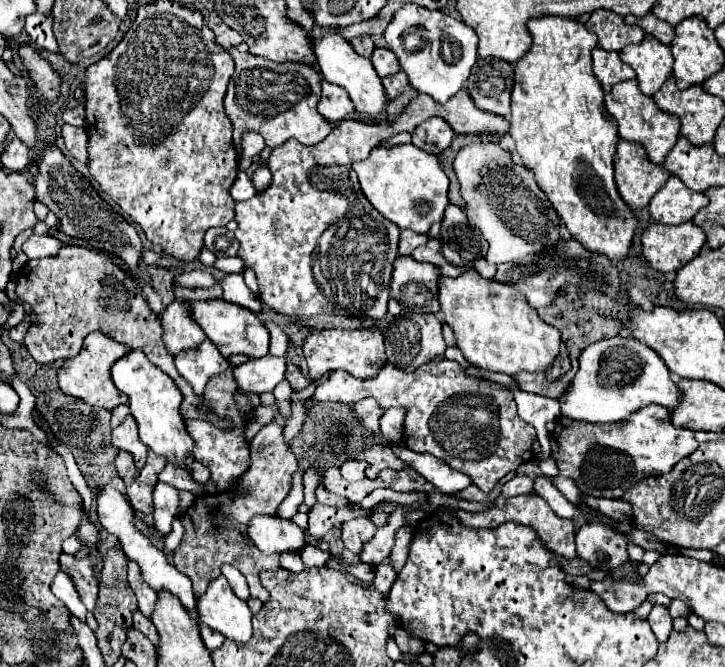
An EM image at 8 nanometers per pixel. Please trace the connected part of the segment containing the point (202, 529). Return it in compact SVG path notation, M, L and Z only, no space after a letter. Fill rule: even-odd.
M272 421L266 427L262 427L250 443L250 469L240 477L240 483L248 489L248 495L240 497L234 491L218 495L202 495L180 517L186 533L182 543L174 551L172 565L180 573L190 577L196 595L202 595L206 591L206 585L220 575L220 567L224 563L230 563L246 577L250 587L250 597L260 599L262 603L270 599L270 595L266 593L266 589L258 579L258 573L262 569L278 569L280 555L266 557L264 553L258 553L258 549L254 549L254 543L248 541L246 537L246 525L256 515L276 515L278 505L286 499L286 495L292 489L292 475L296 473L296 469L298 461L282 437L282 425Z

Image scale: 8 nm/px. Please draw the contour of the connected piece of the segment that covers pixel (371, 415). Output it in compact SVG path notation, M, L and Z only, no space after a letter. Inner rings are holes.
M362 399L354 405L354 411L356 411L356 417L358 421L364 425L364 429L368 429L370 435L380 435L380 427L378 427L378 421L380 417L384 415L384 409L372 399Z

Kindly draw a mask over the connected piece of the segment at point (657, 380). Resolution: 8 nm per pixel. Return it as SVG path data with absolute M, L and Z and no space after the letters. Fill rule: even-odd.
M612 337L588 345L578 357L578 373L559 398L562 417L588 423L616 423L644 405L656 403L668 409L678 405L678 389L670 381L664 361L636 339Z

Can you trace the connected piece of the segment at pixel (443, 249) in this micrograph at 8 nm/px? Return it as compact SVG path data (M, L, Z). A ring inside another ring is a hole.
M448 205L444 211L444 219L442 219L442 227L440 227L438 237L430 239L426 245L416 247L412 251L412 257L416 261L430 263L430 265L438 267L444 277L458 277L468 269L476 269L484 279L492 279L496 273L496 265L490 265L486 261L486 249L488 249L488 243L482 237L480 229L468 223L468 217L460 207Z

